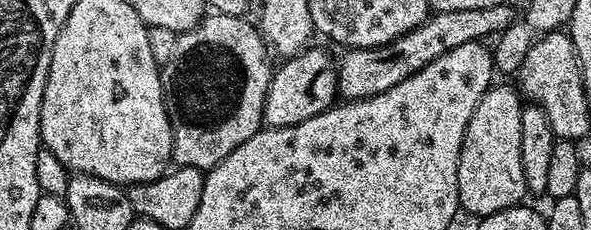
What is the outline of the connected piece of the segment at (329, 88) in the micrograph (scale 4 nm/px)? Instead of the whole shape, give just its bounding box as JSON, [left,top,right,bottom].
[265,48,337,127]

